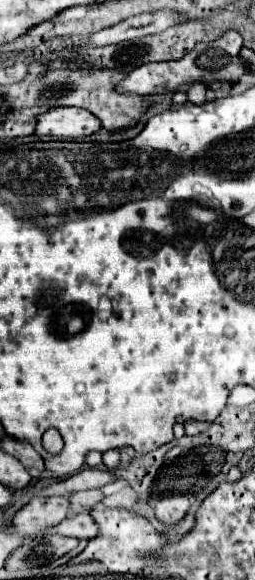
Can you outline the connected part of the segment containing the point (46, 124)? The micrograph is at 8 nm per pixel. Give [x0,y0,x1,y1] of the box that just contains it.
[37,108,101,138]

